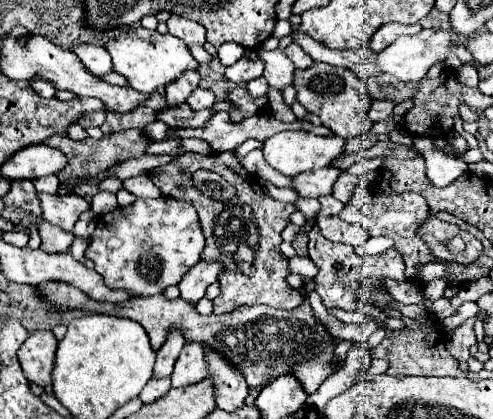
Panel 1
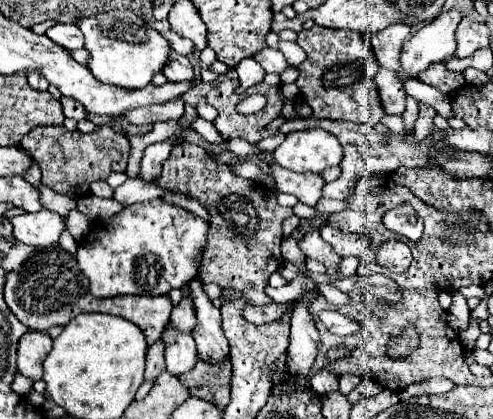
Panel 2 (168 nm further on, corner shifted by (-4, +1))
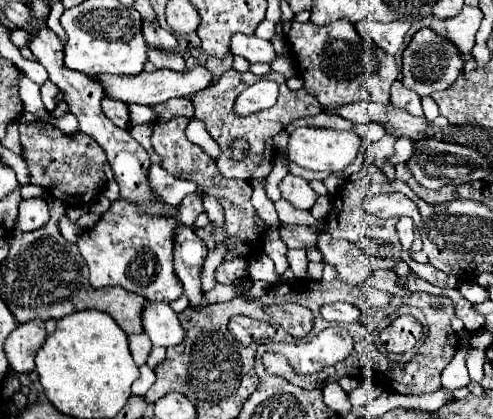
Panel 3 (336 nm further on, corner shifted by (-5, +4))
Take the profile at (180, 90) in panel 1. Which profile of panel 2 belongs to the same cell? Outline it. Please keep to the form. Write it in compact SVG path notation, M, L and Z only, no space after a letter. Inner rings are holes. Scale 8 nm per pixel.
M177 53L171 55L171 61L165 65L163 75L167 77L167 81L173 81L173 83L181 83L181 81L193 83L197 79L191 61L183 55L177 55Z

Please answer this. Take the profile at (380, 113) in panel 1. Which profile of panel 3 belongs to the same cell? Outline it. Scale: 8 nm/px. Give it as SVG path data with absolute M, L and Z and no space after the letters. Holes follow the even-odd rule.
M396 80L390 88L390 102L398 108L408 110L412 116L424 116L422 114L422 104L420 104L420 96L414 90L408 90L402 86L400 80Z

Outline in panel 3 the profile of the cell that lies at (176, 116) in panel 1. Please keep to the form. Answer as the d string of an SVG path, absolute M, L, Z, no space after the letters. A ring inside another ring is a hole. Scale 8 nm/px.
M104 98L102 100L102 112L106 118L110 118L116 126L126 128L128 124L128 108L124 102L120 100L112 100L112 98Z

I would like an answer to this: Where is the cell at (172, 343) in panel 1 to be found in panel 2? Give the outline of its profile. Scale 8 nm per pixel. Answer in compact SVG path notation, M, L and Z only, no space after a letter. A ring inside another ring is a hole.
M189 283L185 289L181 289L181 293L183 293L183 299L179 305L173 307L169 327L175 327L175 331L191 333L195 329L197 319L195 319L195 305L191 303L191 295L189 295Z

